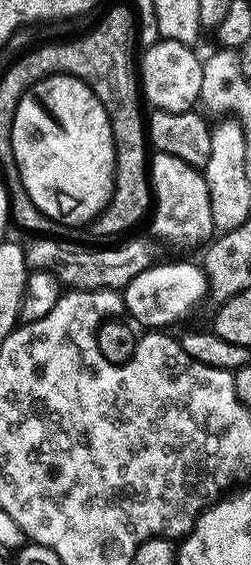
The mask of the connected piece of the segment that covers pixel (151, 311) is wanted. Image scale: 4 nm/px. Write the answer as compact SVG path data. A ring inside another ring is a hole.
M159 261L150 266L136 280L124 288L126 299L125 313L142 328L170 328L173 322L186 318L205 298L208 298L208 283L205 269L201 265L193 266L190 262Z

